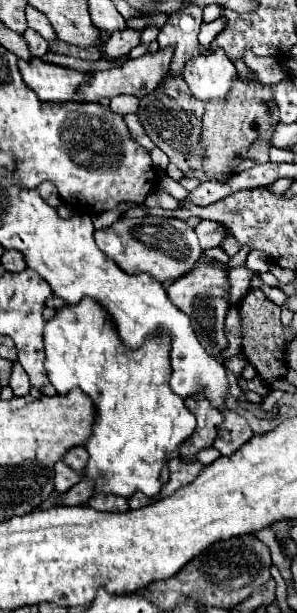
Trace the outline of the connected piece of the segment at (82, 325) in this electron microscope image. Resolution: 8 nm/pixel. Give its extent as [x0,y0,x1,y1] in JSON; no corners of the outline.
[43,297,195,497]

